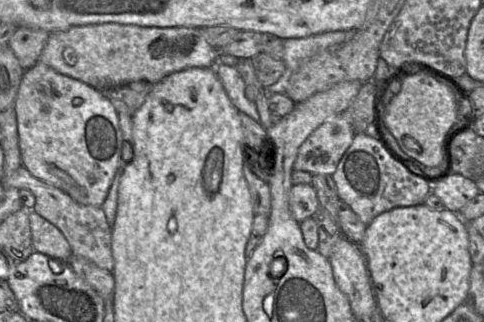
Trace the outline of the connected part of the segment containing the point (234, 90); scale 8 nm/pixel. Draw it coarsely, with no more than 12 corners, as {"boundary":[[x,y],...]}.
{"boundary":[[235,66],[215,72],[234,106],[259,122],[256,103]]}

